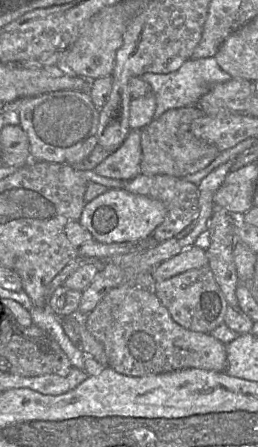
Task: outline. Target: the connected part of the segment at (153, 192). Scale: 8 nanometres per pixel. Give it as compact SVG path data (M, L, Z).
M140 173L130 180L126 180L121 188L133 194L144 195L151 199L158 200L167 209L167 215L152 233L151 237L156 244L162 243L183 231L199 213L199 191L198 186L184 178L170 175L144 175Z

